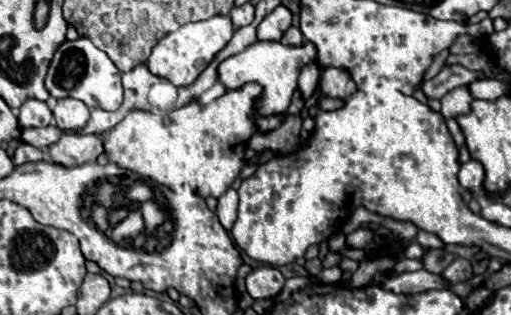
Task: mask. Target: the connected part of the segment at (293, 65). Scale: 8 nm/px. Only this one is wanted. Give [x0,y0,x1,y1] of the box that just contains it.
[218,41,318,115]

